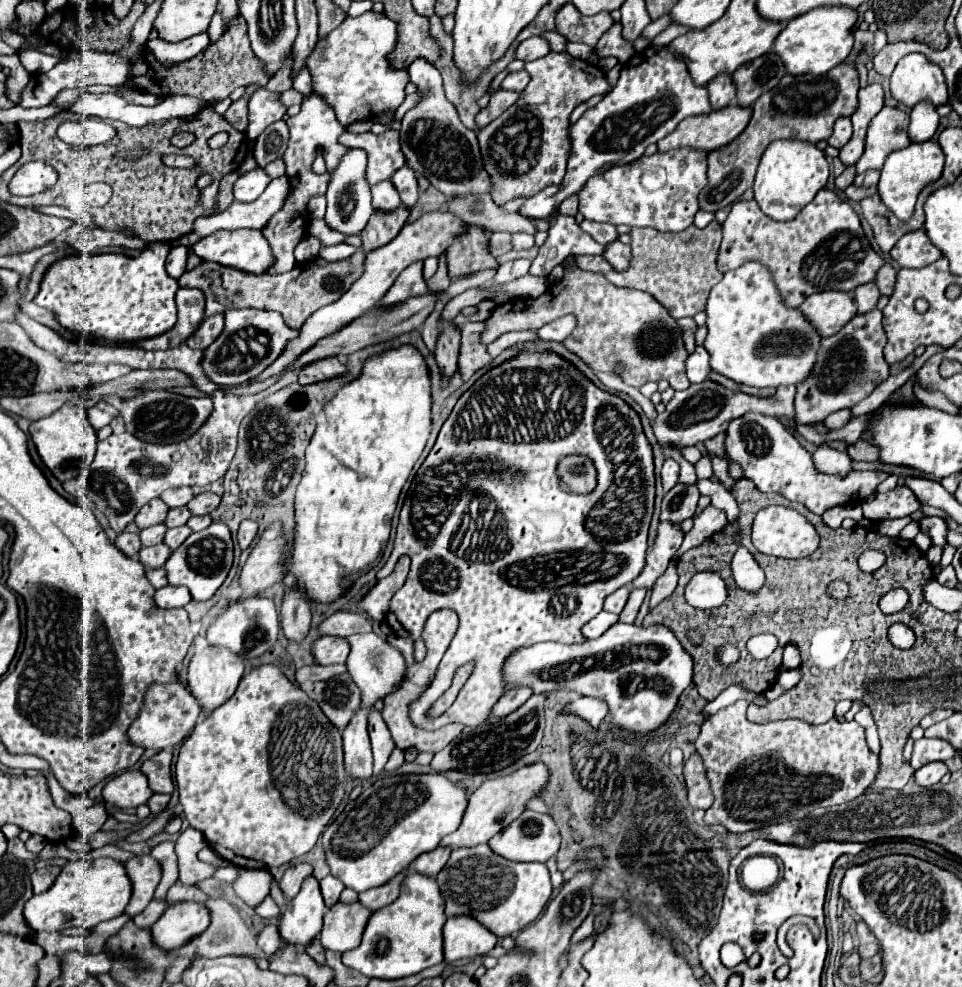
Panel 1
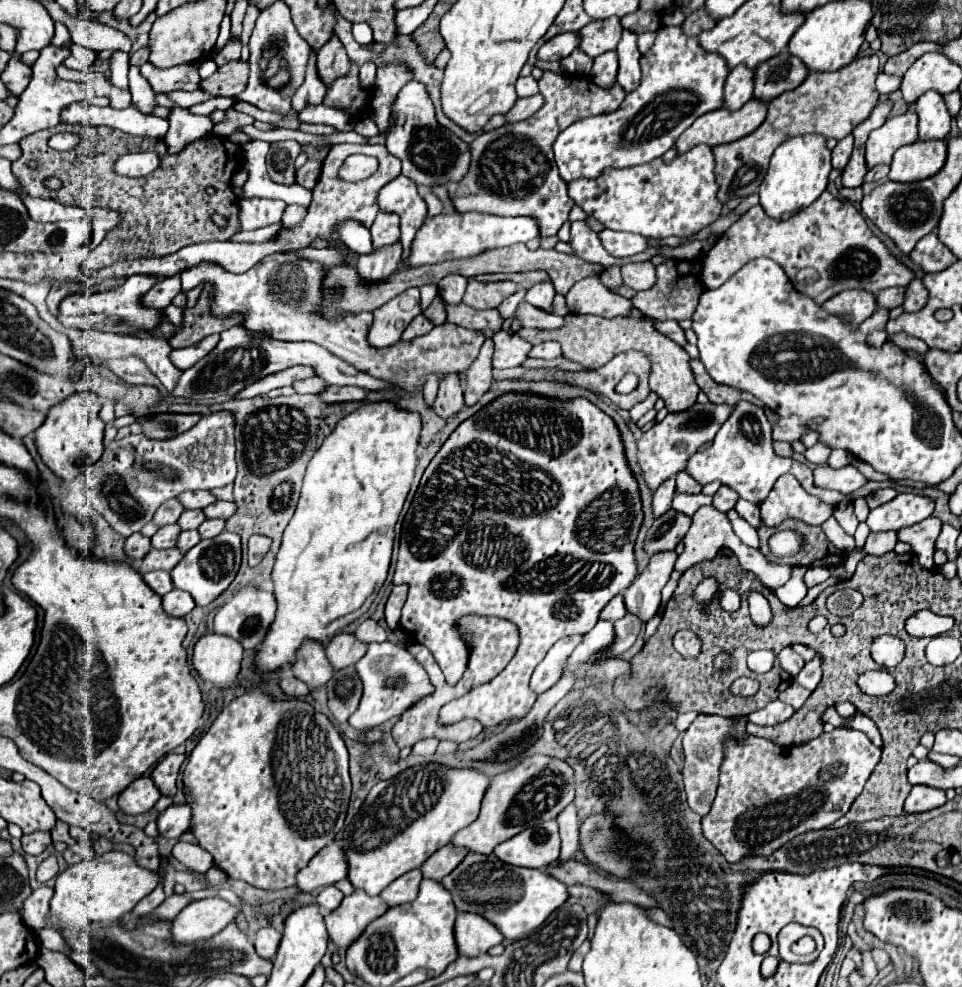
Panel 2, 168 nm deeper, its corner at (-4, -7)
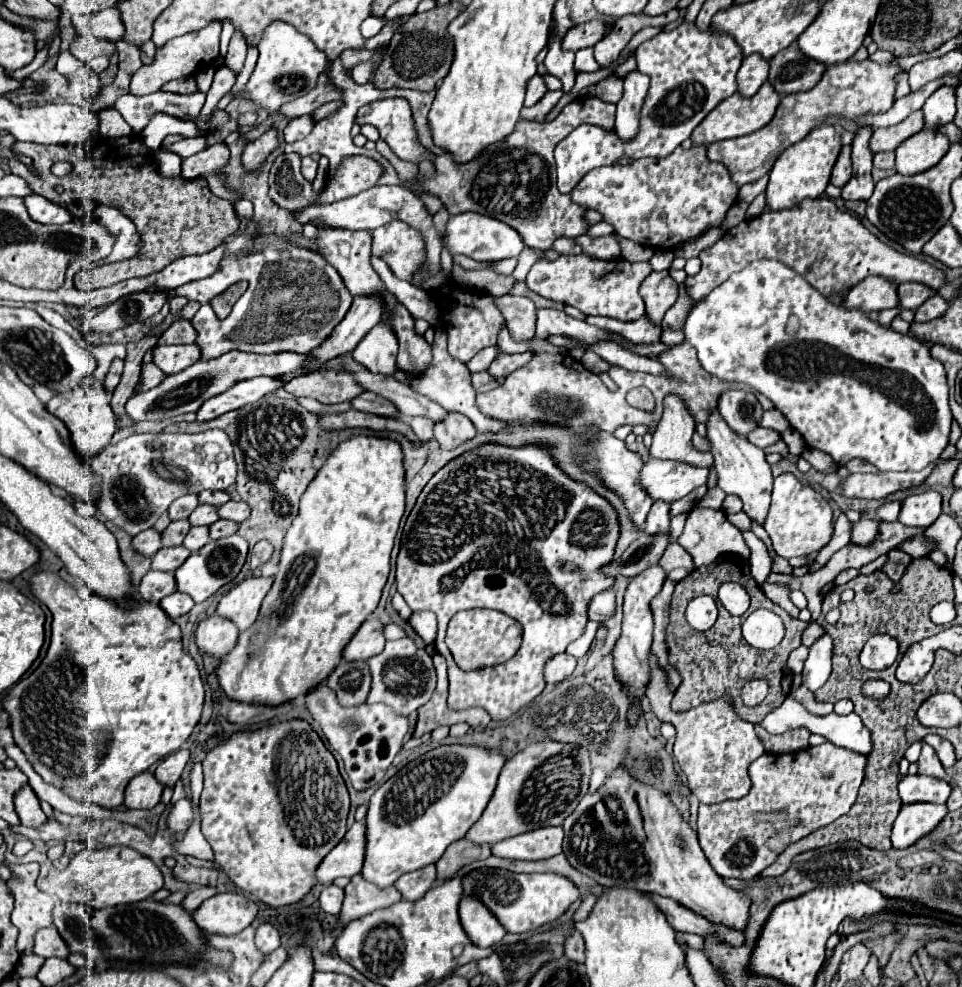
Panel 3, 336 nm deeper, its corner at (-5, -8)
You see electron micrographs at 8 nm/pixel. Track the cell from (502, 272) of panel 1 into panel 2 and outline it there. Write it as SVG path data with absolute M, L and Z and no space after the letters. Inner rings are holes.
M519 287L519 291L515 291L513 295L509 295L497 309L501 311L501 315L505 317L505 319L509 319L511 315L513 315L513 311L515 311L515 307L519 305L519 301L523 301L523 297L525 297L525 289L523 287Z

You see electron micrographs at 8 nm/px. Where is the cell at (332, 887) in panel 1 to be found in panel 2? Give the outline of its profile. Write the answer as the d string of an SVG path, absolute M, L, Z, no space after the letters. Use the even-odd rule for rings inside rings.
M329 885L329 887L321 889L321 893L317 895L317 903L319 903L325 911L333 911L341 901L343 901L343 893L341 893L335 885Z

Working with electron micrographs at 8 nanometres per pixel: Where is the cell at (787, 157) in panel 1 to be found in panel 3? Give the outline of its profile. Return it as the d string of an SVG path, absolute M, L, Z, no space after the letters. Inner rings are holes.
M822 124L820 128L814 128L806 138L802 138L800 142L796 142L794 146L786 148L780 154L780 158L776 160L776 164L770 172L770 182L766 188L766 198L768 198L770 210L792 208L798 202L802 202L804 198L818 198L824 194L824 190L830 182L832 166L842 148L840 138L842 138L842 132L838 134L838 130L834 126Z

